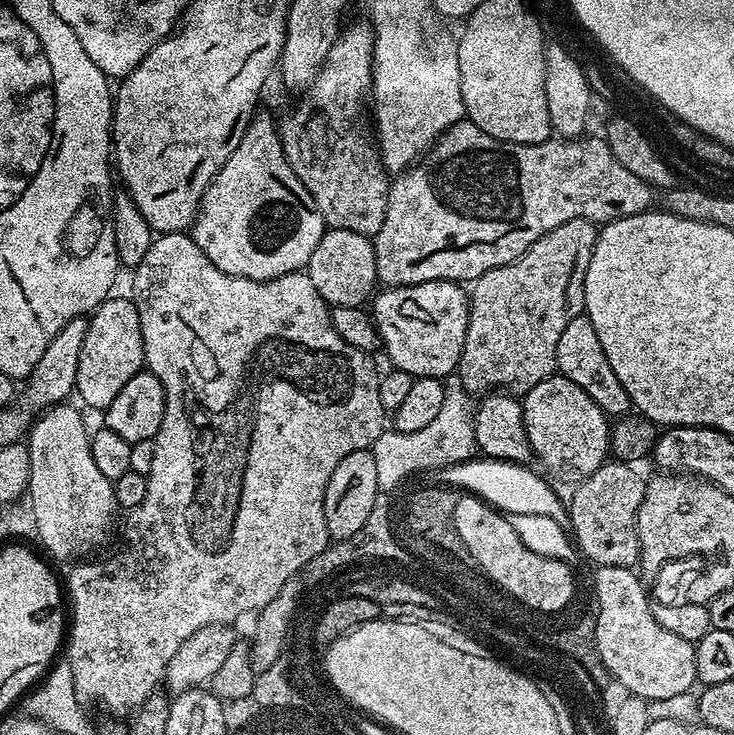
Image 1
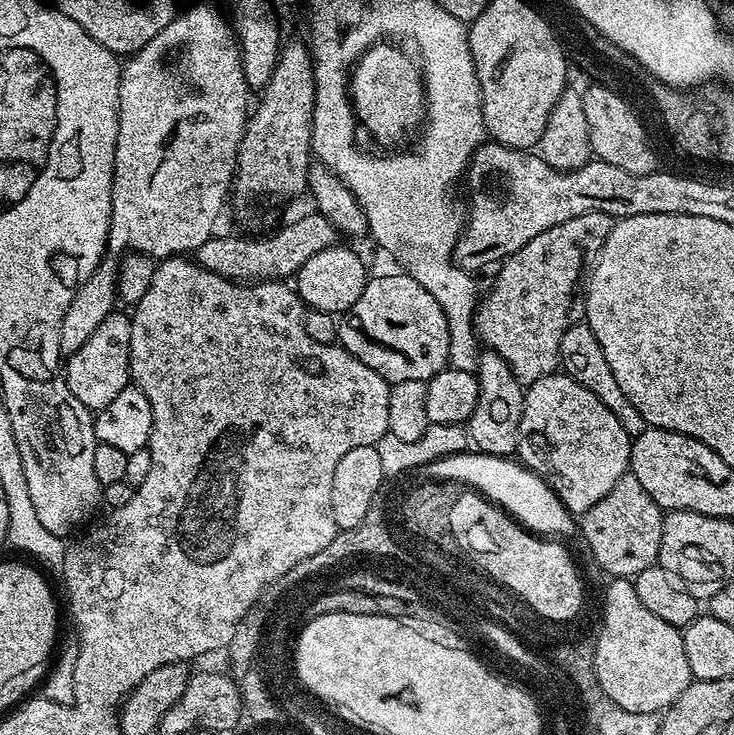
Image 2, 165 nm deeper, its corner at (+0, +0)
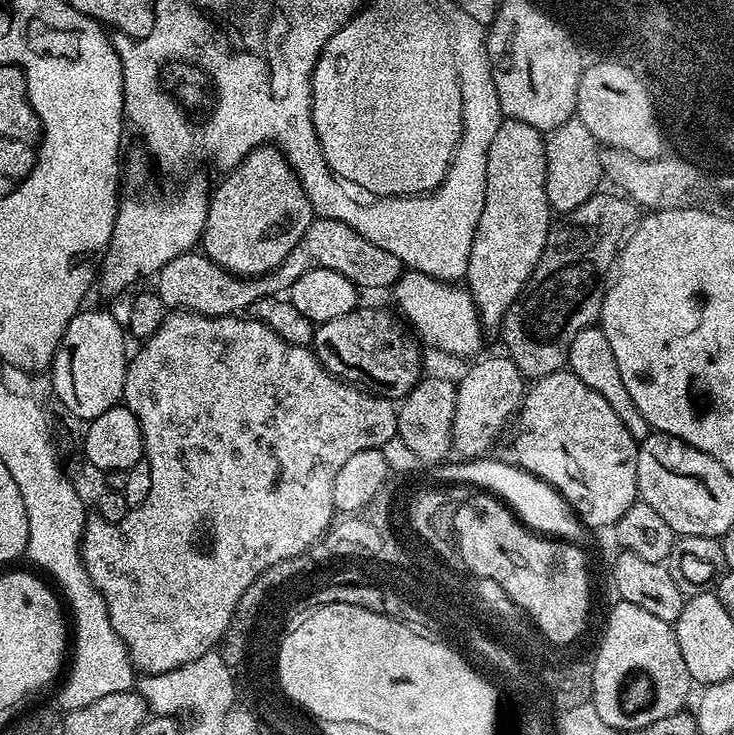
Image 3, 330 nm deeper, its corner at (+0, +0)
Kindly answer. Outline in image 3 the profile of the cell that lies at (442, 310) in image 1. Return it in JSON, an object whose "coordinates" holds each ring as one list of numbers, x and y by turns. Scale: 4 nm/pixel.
{"coordinates":[[357,306,350,314,342,314,342,318,330,318,330,322,316,325,310,347,331,376,363,386,385,400,399,402,422,378,421,349,416,349,417,341,404,333,405,325,399,322,384,308]]}

